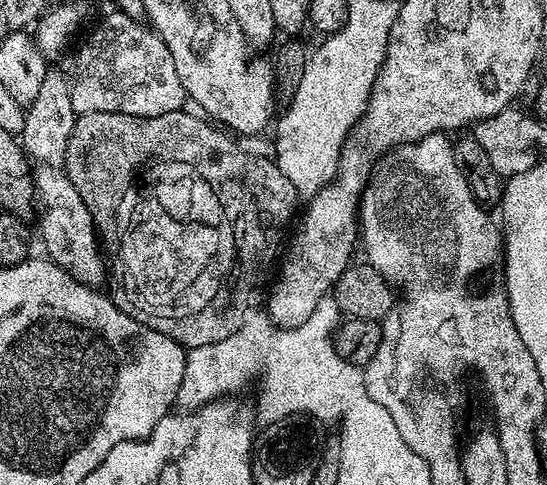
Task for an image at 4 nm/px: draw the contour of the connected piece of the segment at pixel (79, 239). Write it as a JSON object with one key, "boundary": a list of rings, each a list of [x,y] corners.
{"boundary":[[[43,164],[35,167],[32,184],[38,218],[40,214],[40,238],[44,241],[45,250],[43,253],[83,286],[103,287],[104,254],[100,251],[102,242],[98,237],[98,227],[90,216],[90,208],[86,208],[86,204],[82,204],[82,196],[78,196],[78,188],[70,184],[63,169]]]}

